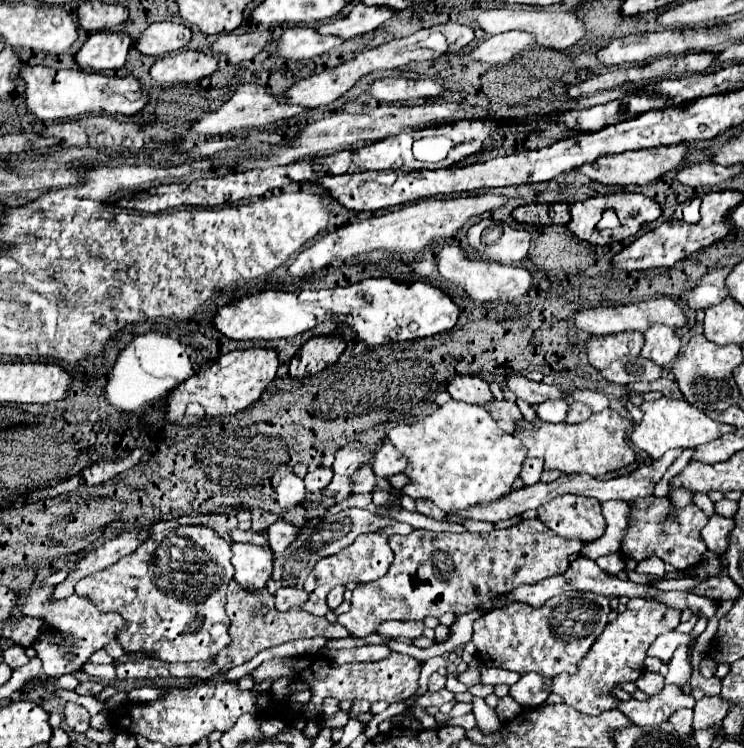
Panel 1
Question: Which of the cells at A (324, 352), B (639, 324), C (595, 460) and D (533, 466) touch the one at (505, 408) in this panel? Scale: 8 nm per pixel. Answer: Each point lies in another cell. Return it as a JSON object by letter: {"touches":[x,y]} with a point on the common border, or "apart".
{"A":"apart","B":"apart","C":{"touches":[516,425]},"D":"apart"}

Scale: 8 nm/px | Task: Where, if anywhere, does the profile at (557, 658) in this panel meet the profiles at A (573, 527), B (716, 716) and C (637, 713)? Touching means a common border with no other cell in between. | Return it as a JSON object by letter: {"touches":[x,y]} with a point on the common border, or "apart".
{"A":"apart","B":"apart","C":"apart"}

